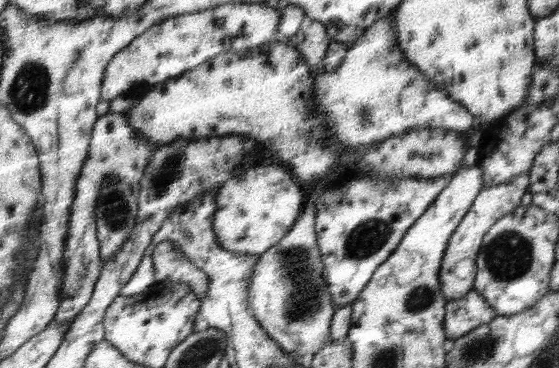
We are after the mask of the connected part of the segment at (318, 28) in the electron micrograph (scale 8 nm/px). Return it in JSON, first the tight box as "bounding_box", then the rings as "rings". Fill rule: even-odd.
{"bounding_box":[293,18,331,64],"rings":[[[303,18],[299,33],[293,38],[293,45],[308,64],[320,63],[327,56],[327,48],[331,46],[331,36],[327,34],[327,26],[319,20]]]}

